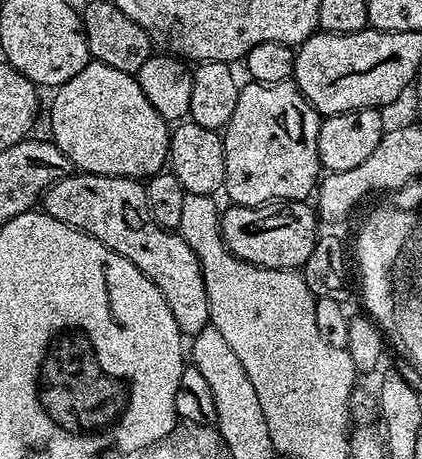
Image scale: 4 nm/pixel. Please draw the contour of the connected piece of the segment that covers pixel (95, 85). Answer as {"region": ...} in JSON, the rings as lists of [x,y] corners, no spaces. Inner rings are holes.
{"region":[[[89,61],[85,65],[85,69],[81,69],[81,73],[77,73],[77,77],[62,83],[54,92],[54,95],[55,100],[51,103],[51,135],[49,134],[49,139],[50,142],[57,145],[57,149],[61,149],[61,153],[65,153],[65,157],[71,162],[72,168],[78,169],[84,175],[129,177],[143,181],[152,175],[158,175],[168,166],[171,154],[171,131],[169,130],[168,120],[163,119],[161,113],[157,113],[157,109],[153,109],[153,105],[149,105],[149,97],[145,97],[138,78],[132,72],[113,69],[113,65]]]}

